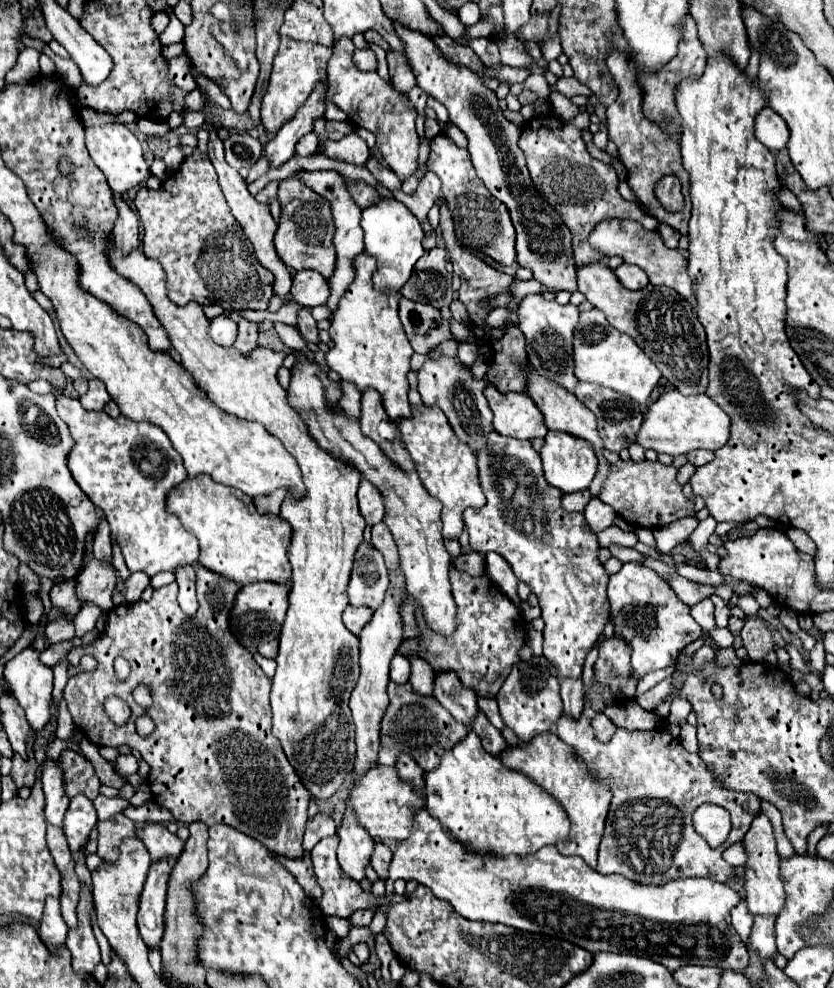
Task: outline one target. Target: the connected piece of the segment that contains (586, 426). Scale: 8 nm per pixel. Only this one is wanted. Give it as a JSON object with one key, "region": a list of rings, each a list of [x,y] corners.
{"region":[[[530,368],[530,386],[526,386],[526,394],[528,394],[528,396],[536,402],[536,406],[542,410],[548,430],[568,432],[568,434],[572,434],[572,436],[578,436],[578,438],[584,438],[584,440],[592,442],[600,464],[598,464],[598,474],[596,474],[596,478],[594,478],[592,484],[590,484],[590,492],[592,492],[592,494],[598,494],[600,488],[602,488],[602,484],[604,484],[604,480],[606,480],[606,474],[608,474],[610,464],[608,464],[608,460],[606,460],[604,454],[602,454],[602,452],[604,452],[604,442],[602,442],[602,438],[600,438],[600,434],[598,434],[598,430],[596,430],[596,418],[594,418],[594,414],[592,414],[582,402],[578,402],[578,398],[574,398],[574,394],[570,394],[568,390],[562,390],[562,386],[558,386],[556,382],[550,382],[548,378],[542,378],[534,368]]]}

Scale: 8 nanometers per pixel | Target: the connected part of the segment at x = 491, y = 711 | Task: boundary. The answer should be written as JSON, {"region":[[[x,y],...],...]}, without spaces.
{"region":[[[478,698],[478,708],[488,716],[488,720],[490,720],[496,728],[504,728],[504,722],[502,722],[500,712],[498,712],[496,698]]]}

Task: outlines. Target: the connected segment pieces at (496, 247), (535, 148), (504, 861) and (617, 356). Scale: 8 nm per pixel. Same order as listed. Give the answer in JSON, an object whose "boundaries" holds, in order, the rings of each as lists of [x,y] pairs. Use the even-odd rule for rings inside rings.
{"boundaries":[[[[444,132],[434,136],[430,140],[430,158],[428,158],[428,170],[432,170],[440,182],[442,182],[442,198],[448,202],[454,218],[456,236],[462,246],[474,252],[484,252],[502,266],[512,266],[516,262],[516,248],[514,248],[514,226],[510,220],[510,214],[506,206],[496,200],[484,186],[484,182],[478,178],[470,154],[464,148],[458,148]]],[[[580,112],[572,120],[564,120],[556,114],[534,116],[522,126],[522,134],[518,140],[520,150],[526,156],[526,166],[530,170],[530,178],[538,194],[560,214],[564,224],[572,232],[572,248],[576,266],[584,266],[590,262],[598,262],[604,258],[602,252],[588,246],[588,236],[594,226],[606,218],[628,218],[640,222],[646,230],[656,230],[658,220],[648,216],[638,204],[624,200],[618,192],[618,176],[612,166],[602,164],[586,152],[586,142],[582,140],[582,132],[588,130],[590,118],[588,112]],[[580,168],[590,170],[586,182],[580,180]]],[[[420,810],[416,814],[412,836],[404,842],[398,842],[390,864],[390,880],[396,878],[416,880],[418,884],[430,888],[436,898],[450,902],[452,908],[468,920],[500,922],[528,932],[558,934],[562,930],[562,940],[574,942],[576,946],[582,946],[592,954],[638,954],[660,962],[670,972],[690,964],[718,966],[742,972],[750,958],[744,942],[730,926],[730,910],[740,902],[740,896],[726,884],[706,878],[686,878],[668,882],[666,886],[642,886],[624,876],[602,876],[586,862],[582,862],[582,858],[564,858],[554,846],[546,846],[526,858],[482,858],[478,854],[464,852],[458,842],[452,842],[448,838],[448,832],[442,830],[442,824],[426,810]]],[[[590,310],[580,314],[580,322],[574,332],[574,374],[582,382],[596,382],[600,386],[612,388],[620,394],[634,398],[644,404],[660,380],[660,372],[654,362],[638,348],[638,344],[612,328],[600,310]]]]}

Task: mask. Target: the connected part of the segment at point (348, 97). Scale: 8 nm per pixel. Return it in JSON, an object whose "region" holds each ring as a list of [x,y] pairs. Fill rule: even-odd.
{"region":[[[340,38],[334,44],[334,54],[328,62],[328,100],[344,110],[354,126],[366,128],[376,136],[376,146],[382,152],[388,168],[400,182],[418,170],[418,134],[414,128],[416,110],[404,94],[398,94],[376,72],[362,72],[352,64],[354,44],[350,38]]]}

